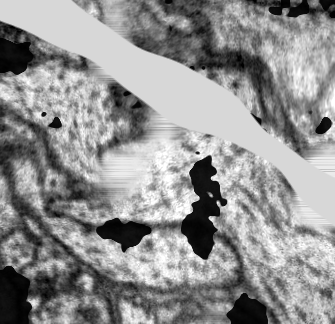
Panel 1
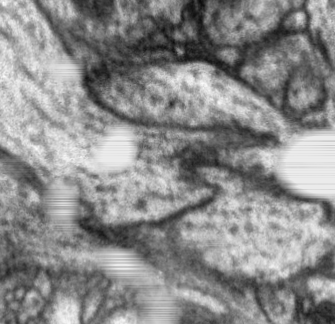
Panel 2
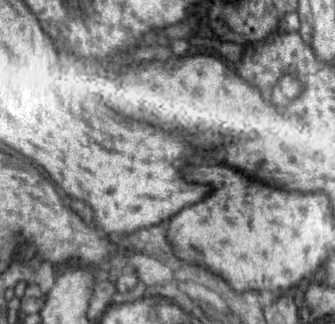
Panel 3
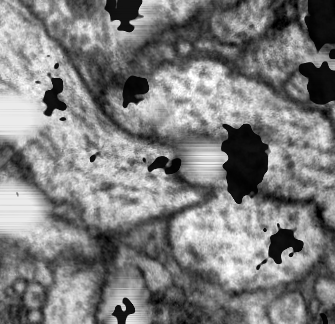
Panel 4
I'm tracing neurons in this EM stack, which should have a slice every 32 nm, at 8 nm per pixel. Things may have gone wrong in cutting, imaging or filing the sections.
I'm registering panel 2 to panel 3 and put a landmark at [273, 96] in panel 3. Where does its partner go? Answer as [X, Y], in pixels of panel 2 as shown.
[286, 101]

